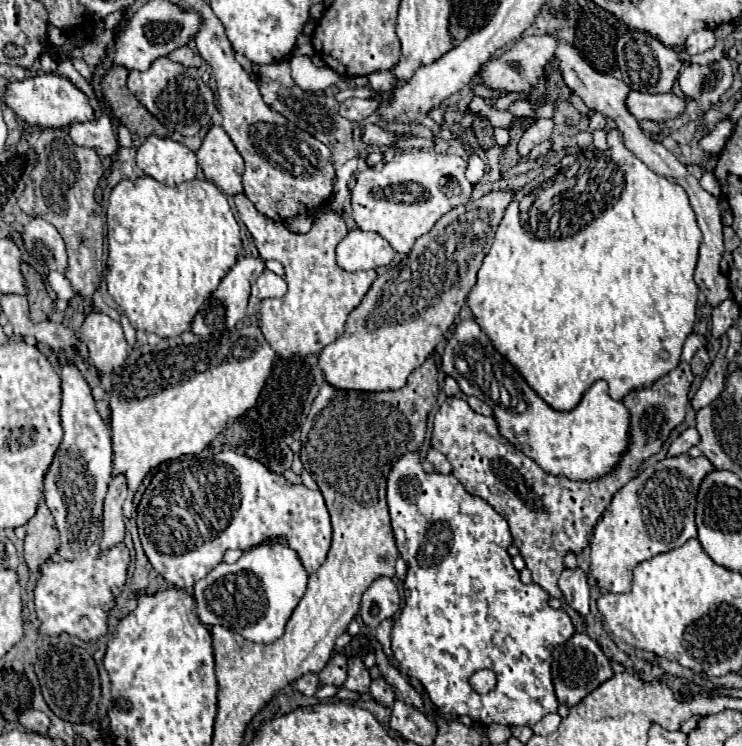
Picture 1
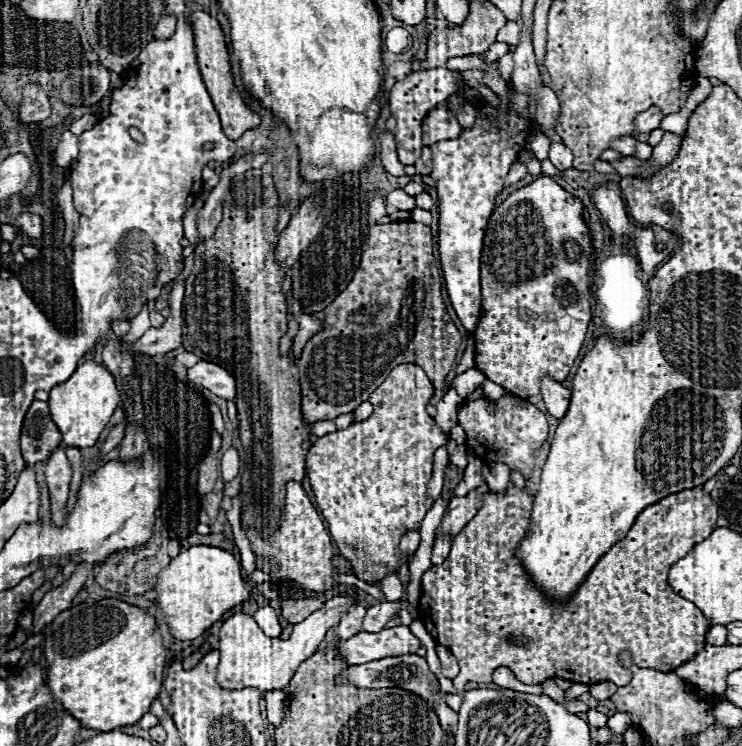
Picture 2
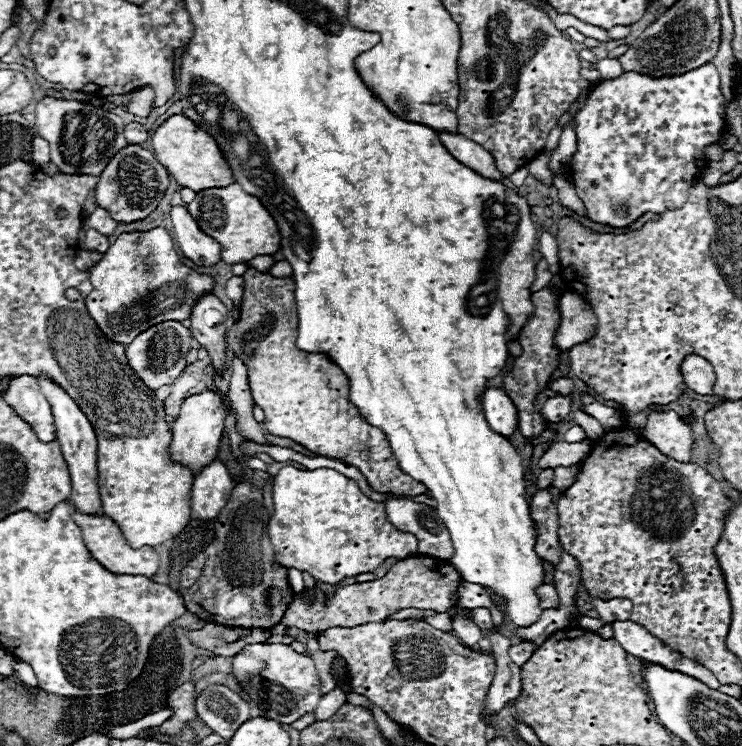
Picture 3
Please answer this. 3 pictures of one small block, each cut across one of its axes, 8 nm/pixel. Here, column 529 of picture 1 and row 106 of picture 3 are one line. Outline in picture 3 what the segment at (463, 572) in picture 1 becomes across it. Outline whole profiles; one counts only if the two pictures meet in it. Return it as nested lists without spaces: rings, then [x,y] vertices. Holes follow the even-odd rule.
[[[712,62],[680,76],[652,78],[638,72],[624,72],[620,78],[594,84],[588,102],[574,114],[574,122],[576,154],[568,164],[568,174],[578,198],[586,206],[588,218],[596,224],[628,228],[648,212],[660,214],[668,208],[684,206],[692,180],[708,166],[704,148],[718,144],[726,132],[726,98],[720,92],[720,78]]]

